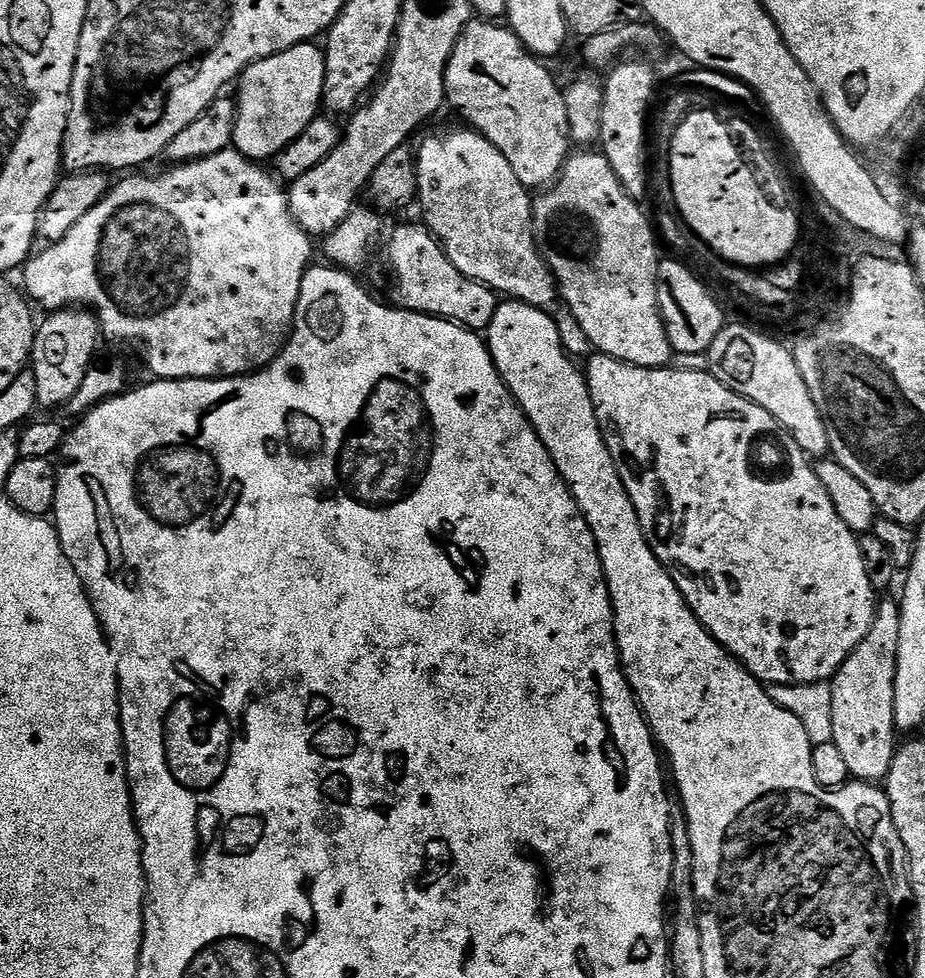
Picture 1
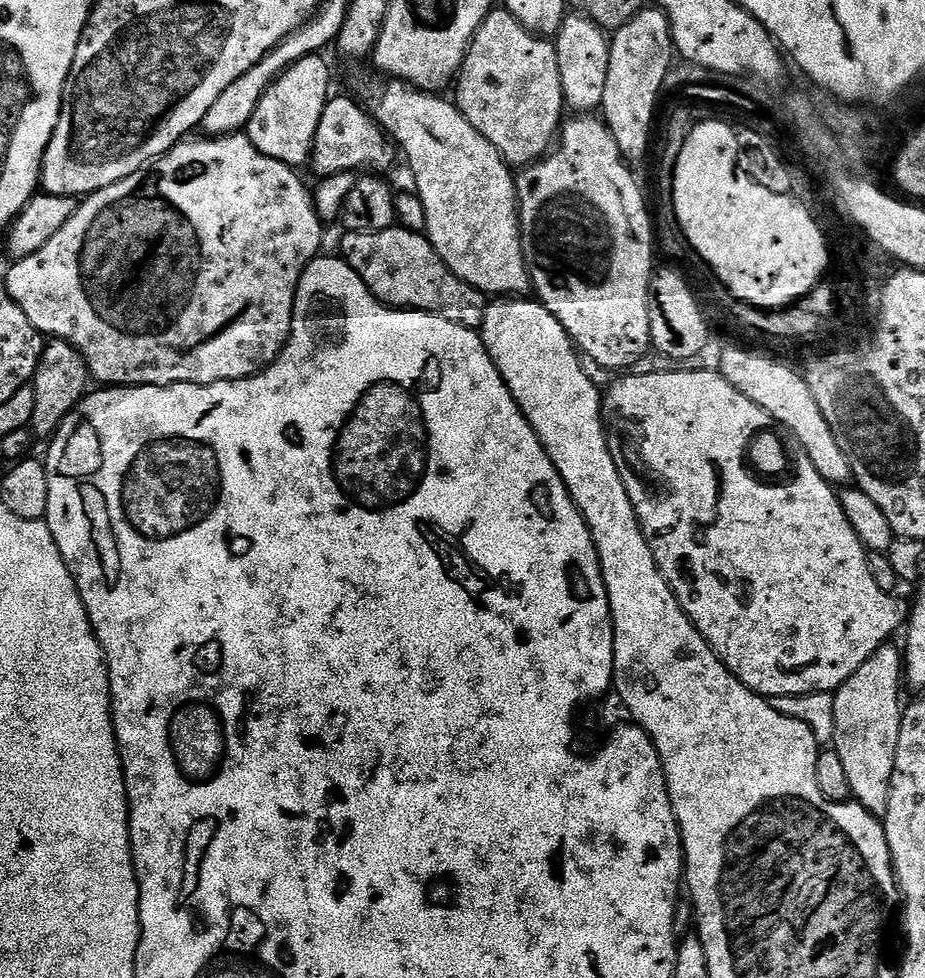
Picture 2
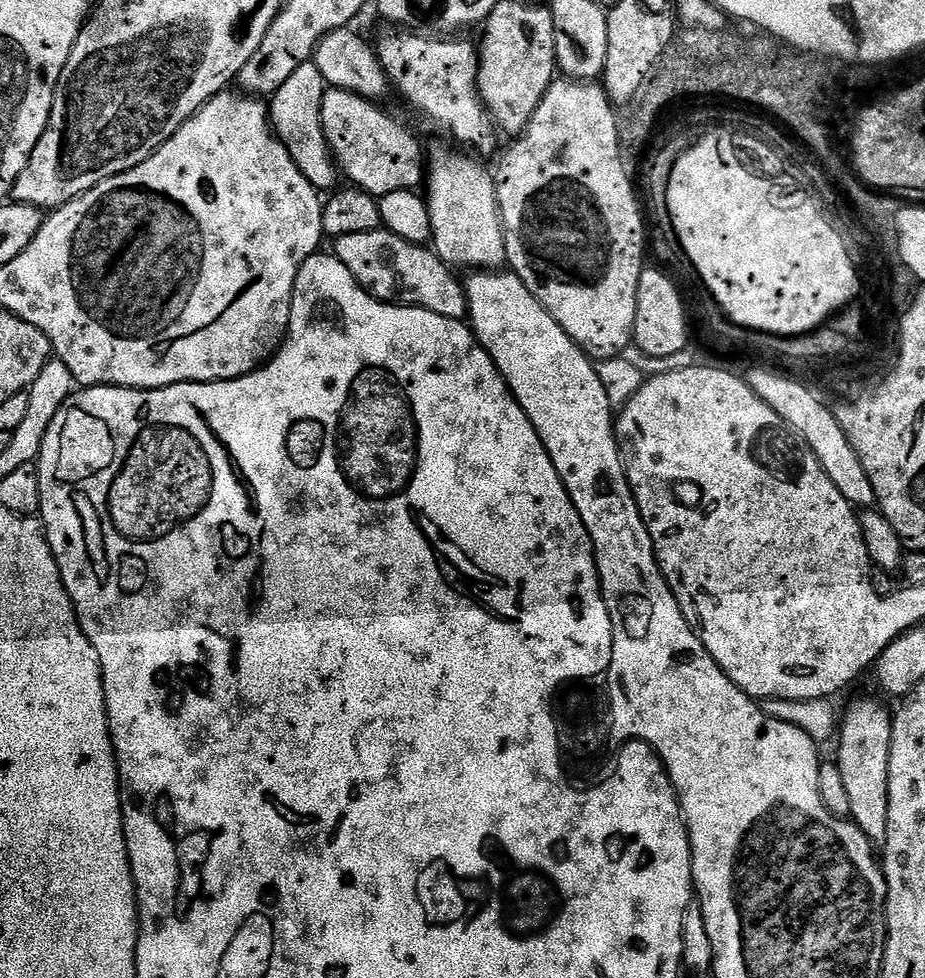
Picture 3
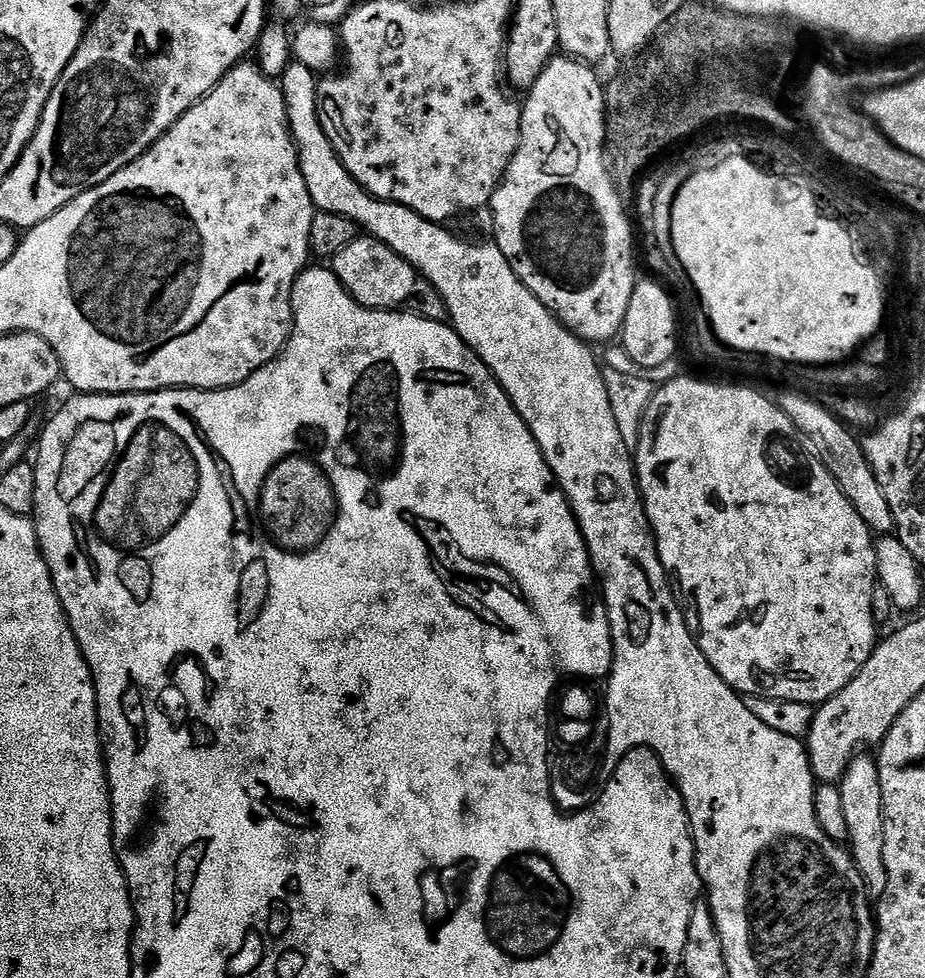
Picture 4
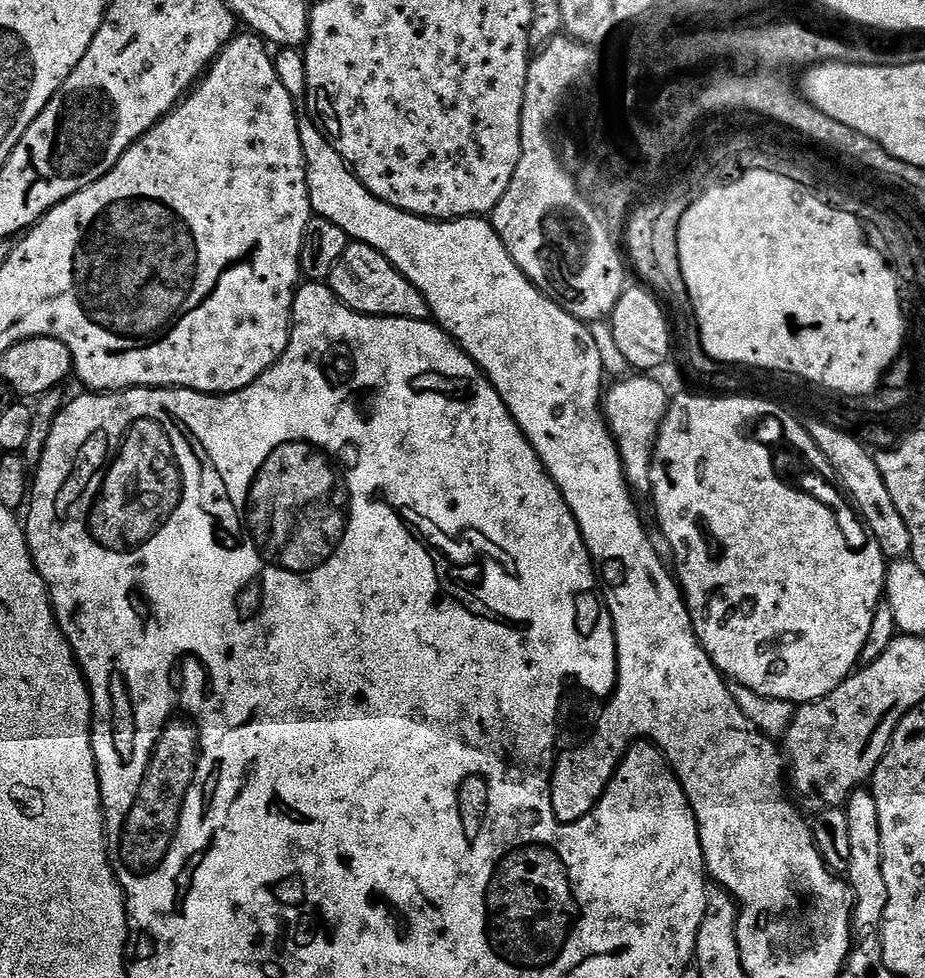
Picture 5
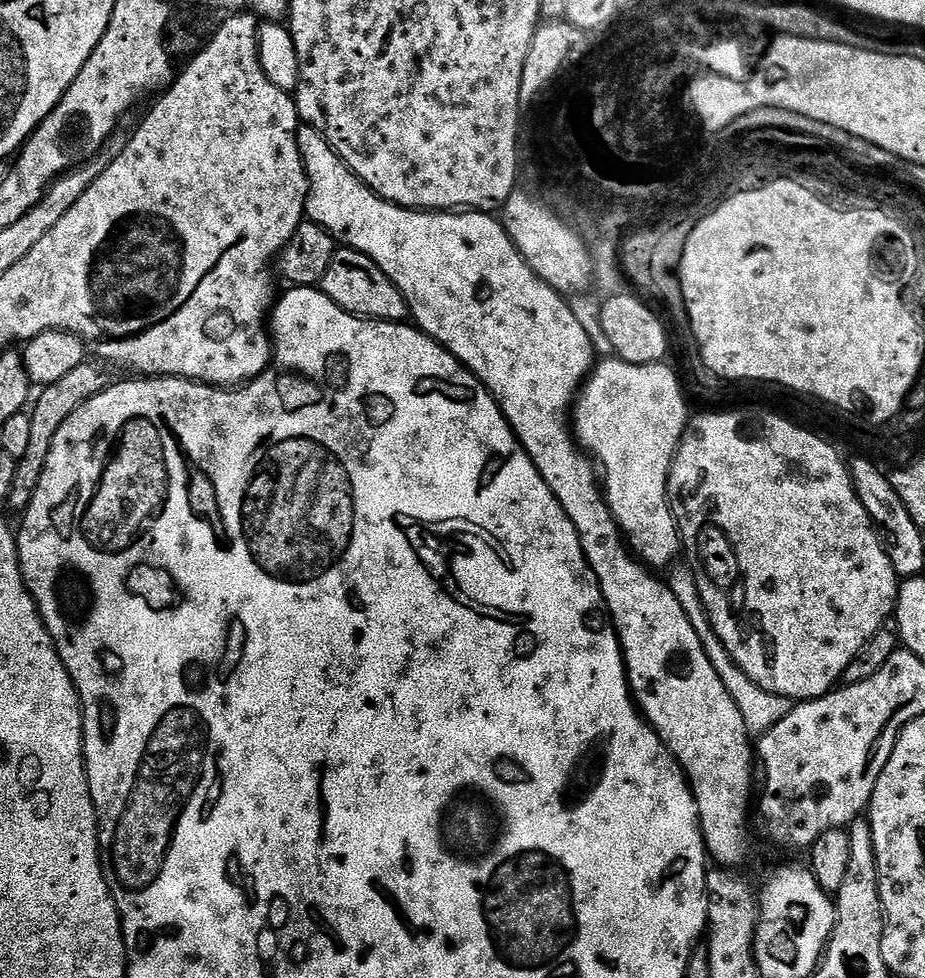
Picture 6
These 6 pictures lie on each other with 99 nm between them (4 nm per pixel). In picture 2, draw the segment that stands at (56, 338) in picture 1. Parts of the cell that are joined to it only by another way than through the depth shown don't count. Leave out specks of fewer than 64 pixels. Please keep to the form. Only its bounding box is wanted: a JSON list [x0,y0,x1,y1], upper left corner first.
[30,338,89,438]

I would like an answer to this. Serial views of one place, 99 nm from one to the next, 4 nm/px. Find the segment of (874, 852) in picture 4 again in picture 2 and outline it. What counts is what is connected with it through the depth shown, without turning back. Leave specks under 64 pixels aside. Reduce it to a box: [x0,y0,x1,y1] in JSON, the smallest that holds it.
[832,642,906,817]

